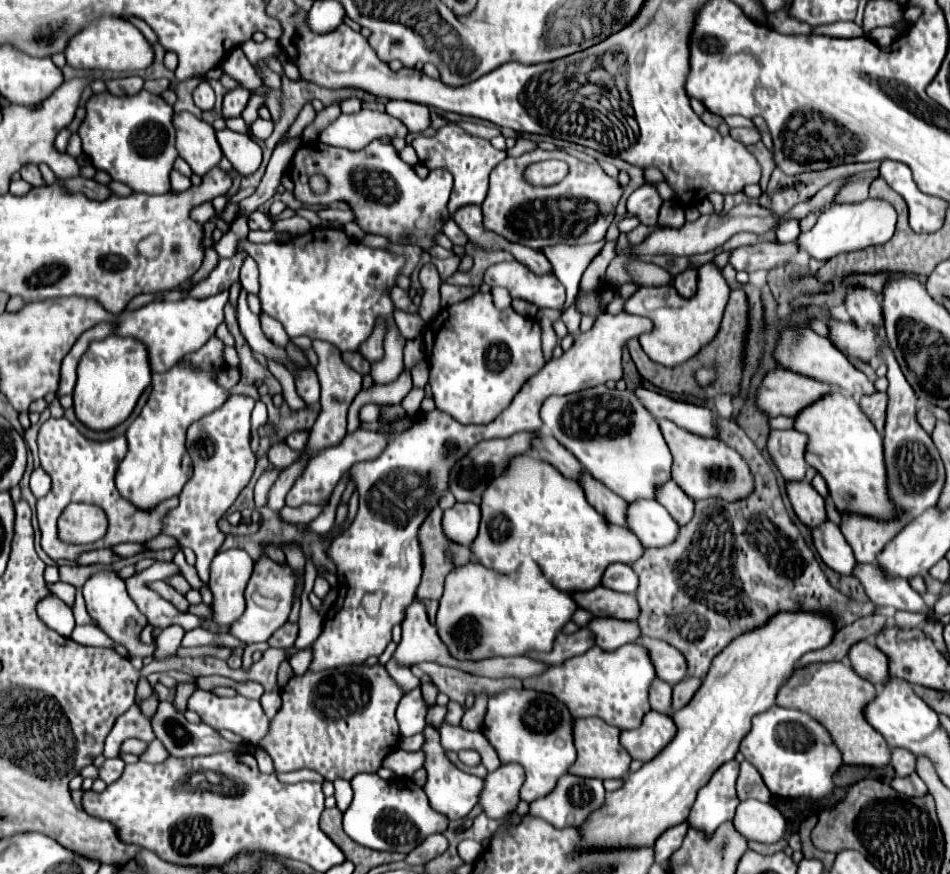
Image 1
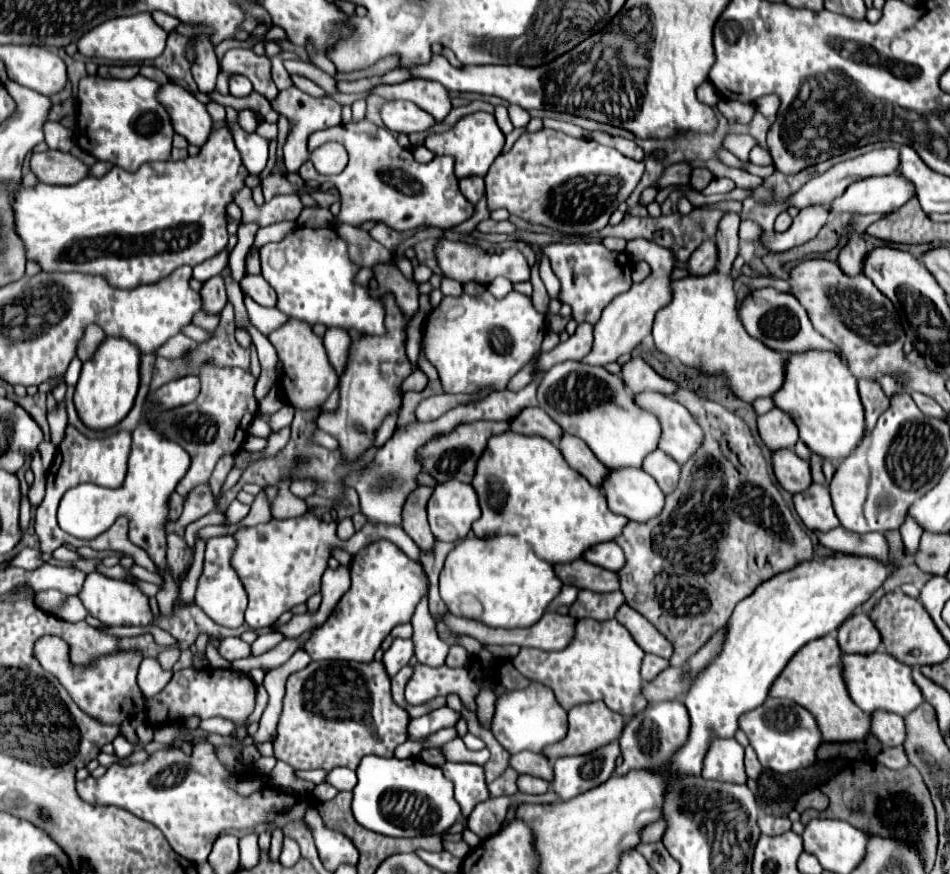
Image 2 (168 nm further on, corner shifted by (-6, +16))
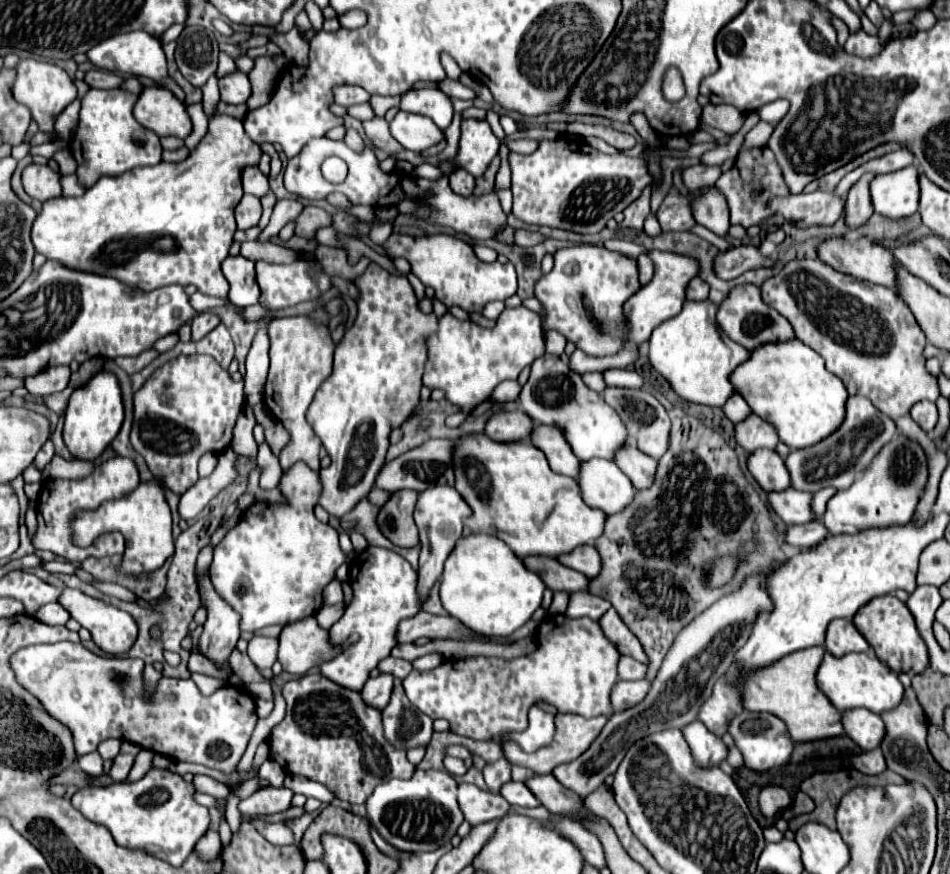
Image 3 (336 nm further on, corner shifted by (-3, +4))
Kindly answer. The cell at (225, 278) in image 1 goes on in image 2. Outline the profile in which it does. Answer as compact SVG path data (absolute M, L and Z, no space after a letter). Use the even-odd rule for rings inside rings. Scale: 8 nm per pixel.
M217 274L217 276L209 278L207 282L203 282L201 296L203 296L203 302L205 302L205 312L207 314L219 314L223 310L223 306L227 304L223 276Z

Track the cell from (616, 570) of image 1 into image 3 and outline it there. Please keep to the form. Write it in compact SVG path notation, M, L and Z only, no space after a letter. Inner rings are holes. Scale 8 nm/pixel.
M590 544L574 548L574 552L566 552L566 556L558 556L558 562L576 572L582 572L586 578L594 578L600 572L600 556Z

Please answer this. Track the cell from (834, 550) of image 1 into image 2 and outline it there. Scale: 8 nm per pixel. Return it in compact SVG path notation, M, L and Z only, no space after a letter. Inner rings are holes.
M813 484L807 492L799 492L793 496L795 510L803 524L813 532L829 532L839 526L835 516L829 488L821 484Z

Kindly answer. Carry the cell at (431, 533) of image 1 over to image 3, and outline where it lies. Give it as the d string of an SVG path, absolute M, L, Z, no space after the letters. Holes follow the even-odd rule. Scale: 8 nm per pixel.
M402 490L394 492L386 504L380 506L380 512L376 516L380 532L396 546L412 548L418 546L418 530L412 518L414 504L416 504L418 492Z

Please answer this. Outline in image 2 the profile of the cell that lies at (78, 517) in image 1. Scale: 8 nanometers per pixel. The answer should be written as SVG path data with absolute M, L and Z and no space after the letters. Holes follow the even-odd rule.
M187 376L179 380L171 380L155 392L149 392L143 416L133 430L133 446L129 456L129 470L125 484L121 488L109 489L91 483L79 484L67 490L59 504L59 526L67 534L75 538L95 538L105 532L119 516L129 518L129 540L143 548L159 570L167 572L169 564L165 558L165 530L163 524L167 520L167 500L175 490L177 482L187 474L191 466L191 456L185 448L177 446L177 442L167 440L155 428L153 414L161 410L173 410L185 404L191 404L201 392L201 380L197 376Z

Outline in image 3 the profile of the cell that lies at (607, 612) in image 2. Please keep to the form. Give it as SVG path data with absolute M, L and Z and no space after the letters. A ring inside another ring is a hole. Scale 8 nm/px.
M574 592L570 594L570 604L566 608L566 616L570 618L582 618L588 616L592 620L600 620L600 616L610 608L610 602L594 596L590 592Z

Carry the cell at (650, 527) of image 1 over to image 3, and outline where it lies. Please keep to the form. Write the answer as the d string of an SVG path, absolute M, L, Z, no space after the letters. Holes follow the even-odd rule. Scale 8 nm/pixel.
M610 460L580 462L578 486L582 500L606 514L616 514L634 498L634 486Z

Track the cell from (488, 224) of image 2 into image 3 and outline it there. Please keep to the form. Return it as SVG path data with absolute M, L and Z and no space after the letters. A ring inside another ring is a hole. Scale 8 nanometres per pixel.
M516 230L516 244L518 246L536 246L540 242L544 242L546 236L542 236L540 232L530 232L530 230Z

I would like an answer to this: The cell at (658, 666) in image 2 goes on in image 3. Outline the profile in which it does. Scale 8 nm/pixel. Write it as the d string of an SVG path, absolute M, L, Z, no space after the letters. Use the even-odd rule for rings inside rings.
M620 656L618 660L618 678L620 680L640 680L646 674L646 664L630 658L630 656Z

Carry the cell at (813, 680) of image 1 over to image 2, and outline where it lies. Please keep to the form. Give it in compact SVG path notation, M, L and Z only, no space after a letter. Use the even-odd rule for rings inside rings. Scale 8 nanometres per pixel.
M827 634L825 638L817 638L805 644L781 676L771 686L773 698L791 698L797 704L803 704L817 720L821 734L827 742L857 742L865 740L871 734L871 714L863 712L849 696L847 684L843 680L843 652L837 644L835 634Z

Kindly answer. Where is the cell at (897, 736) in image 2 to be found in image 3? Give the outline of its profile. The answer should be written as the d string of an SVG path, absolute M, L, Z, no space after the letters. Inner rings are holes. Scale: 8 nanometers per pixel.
M854 708L850 712L842 712L842 726L846 728L846 734L862 750L878 748L884 738L882 718L874 712L866 712L864 708Z

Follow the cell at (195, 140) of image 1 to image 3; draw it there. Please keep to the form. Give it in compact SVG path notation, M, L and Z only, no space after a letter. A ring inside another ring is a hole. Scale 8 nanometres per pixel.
M146 86L134 104L134 118L158 136L186 138L192 130L186 106L166 88Z

